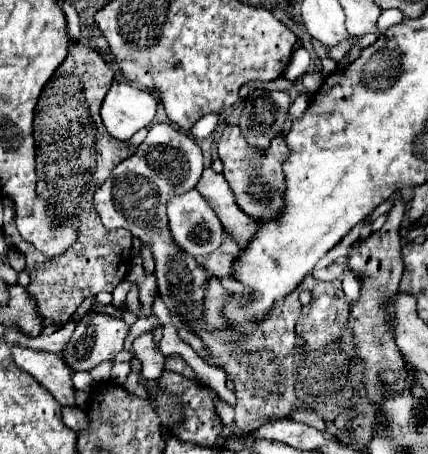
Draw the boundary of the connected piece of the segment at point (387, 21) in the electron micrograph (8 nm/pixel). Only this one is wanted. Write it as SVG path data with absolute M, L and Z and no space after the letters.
M388 9L388 11L382 11L382 15L378 17L378 31L384 33L386 29L394 27L394 25L400 25L404 23L404 15L398 11L398 9Z

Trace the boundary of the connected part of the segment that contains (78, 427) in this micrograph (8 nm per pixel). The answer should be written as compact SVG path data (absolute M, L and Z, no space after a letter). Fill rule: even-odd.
M62 407L62 421L76 433L88 427L86 413L80 407Z

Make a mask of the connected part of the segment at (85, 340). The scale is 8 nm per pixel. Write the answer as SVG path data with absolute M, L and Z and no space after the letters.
M88 311L78 321L70 343L62 351L64 361L70 365L72 371L88 371L90 367L94 367L94 365L98 365L102 361L114 359L116 353L120 353L124 349L124 341L128 337L128 331L130 331L130 327L126 325L124 319L118 319L118 317L112 317L112 315L106 315L106 313Z

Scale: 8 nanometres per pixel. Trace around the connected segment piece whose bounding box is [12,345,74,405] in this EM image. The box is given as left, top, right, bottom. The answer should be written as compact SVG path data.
M14 345L12 357L14 363L46 387L60 405L74 405L74 387L70 381L72 371L58 355Z

